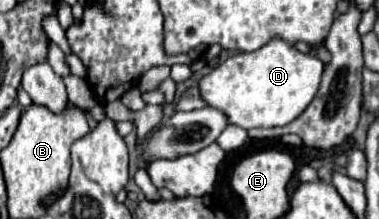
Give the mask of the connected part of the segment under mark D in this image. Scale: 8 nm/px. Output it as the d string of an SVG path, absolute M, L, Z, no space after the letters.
M274 38L254 52L242 52L218 64L198 80L198 90L206 106L220 110L228 124L244 130L274 128L290 124L302 110L306 110L318 92L322 70L324 64L318 56L302 54L294 50L292 44Z

